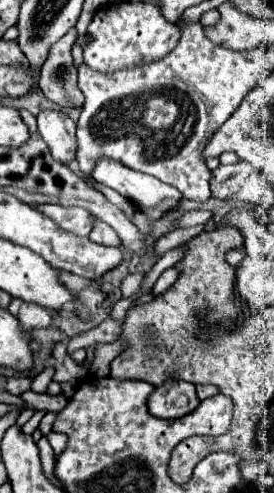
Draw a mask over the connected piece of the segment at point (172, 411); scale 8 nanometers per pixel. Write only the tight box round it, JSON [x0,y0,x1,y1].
[148,380,200,420]

